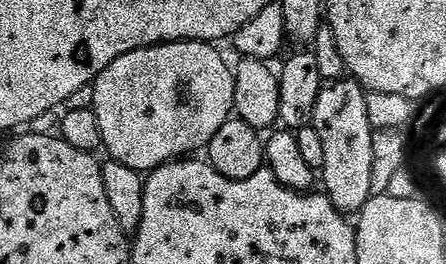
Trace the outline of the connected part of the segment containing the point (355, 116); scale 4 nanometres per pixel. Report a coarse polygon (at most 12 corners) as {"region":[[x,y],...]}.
{"region":[[357,81],[323,87],[311,125],[339,212],[370,200],[372,132]]}

